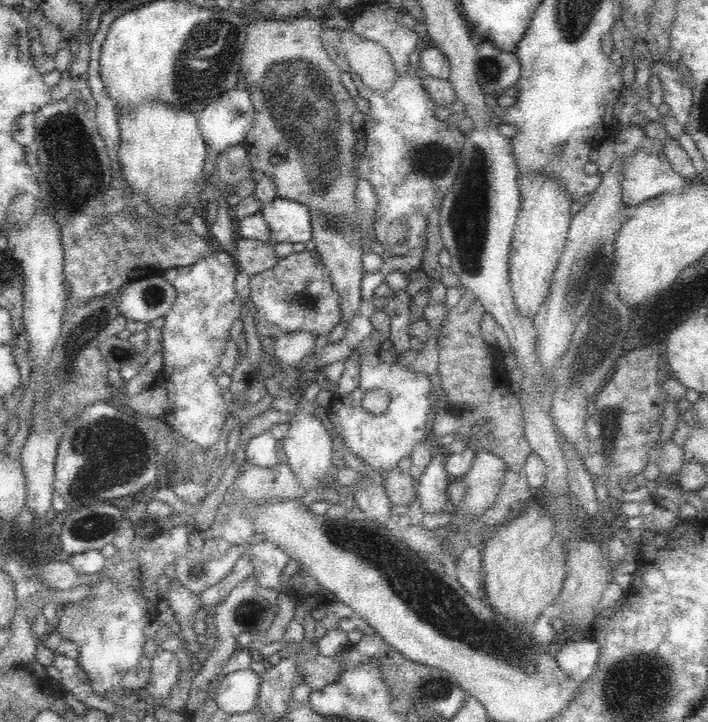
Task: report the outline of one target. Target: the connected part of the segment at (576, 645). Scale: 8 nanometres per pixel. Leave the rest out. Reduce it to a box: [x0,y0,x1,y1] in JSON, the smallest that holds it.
[555,640,598,683]

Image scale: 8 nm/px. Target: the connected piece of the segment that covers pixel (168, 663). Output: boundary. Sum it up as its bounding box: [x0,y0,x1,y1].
[148,650,181,700]

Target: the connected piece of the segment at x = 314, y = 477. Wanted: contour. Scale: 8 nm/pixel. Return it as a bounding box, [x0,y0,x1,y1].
[283,407,334,491]

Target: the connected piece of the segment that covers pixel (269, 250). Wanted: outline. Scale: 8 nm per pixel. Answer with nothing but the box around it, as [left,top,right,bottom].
[231,237,279,276]

